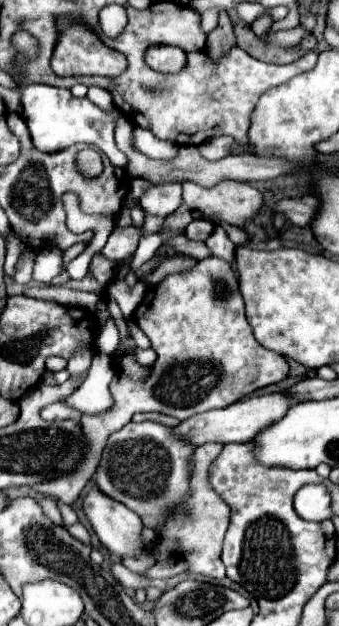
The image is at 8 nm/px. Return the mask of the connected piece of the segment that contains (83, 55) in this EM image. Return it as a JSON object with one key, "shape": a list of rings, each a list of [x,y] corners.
{"shape":[[[73,16],[59,18],[59,42],[51,58],[53,72],[59,76],[99,75],[119,76],[123,70],[127,70],[127,58],[119,54],[117,50],[105,46],[85,24],[75,20]]]}

